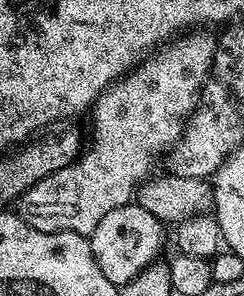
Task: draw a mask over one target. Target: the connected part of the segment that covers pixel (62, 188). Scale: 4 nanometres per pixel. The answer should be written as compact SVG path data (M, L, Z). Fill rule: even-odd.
M188 30L182 34L176 35L166 46L160 46L154 52L143 57L127 75L122 76L120 80L110 84L102 94L95 99L93 107L90 109L91 116L91 145L84 147L80 151L79 157L73 162L69 162L69 166L65 166L61 170L57 170L53 174L49 174L49 178L41 178L41 182L37 182L33 186L29 186L29 190L25 190L25 194L19 197L17 201L17 215L25 222L29 222L29 226L33 226L33 230L41 230L42 232L76 232L85 237L90 237L93 230L97 230L97 222L101 222L101 218L105 218L105 214L109 214L112 210L117 210L117 206L125 206L132 203L136 199L137 193L141 185L152 179L155 167L159 164L159 159L166 157L171 149L183 139L183 130L187 126L188 119L192 112L199 107L203 94L203 86L207 82L208 76L212 75L215 66L215 46L217 43L216 33L211 30Z

